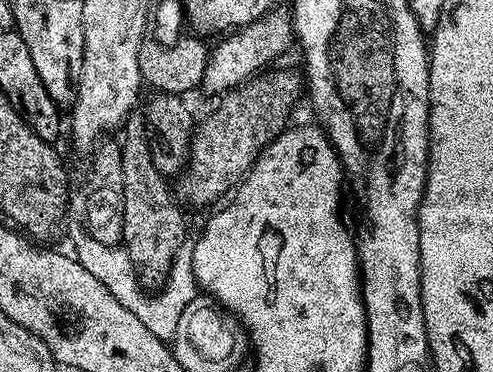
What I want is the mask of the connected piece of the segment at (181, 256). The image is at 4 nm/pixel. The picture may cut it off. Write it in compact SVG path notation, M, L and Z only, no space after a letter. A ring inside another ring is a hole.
M76 228L74 230L76 231L73 232L70 240L76 245L75 248L70 244L60 244L58 248L60 254L68 257L73 256L76 262L82 264L82 268L85 268L86 272L98 279L124 308L133 312L134 316L142 321L146 328L150 329L152 335L158 336L159 339L165 342L171 341L182 309L186 308L186 304L190 300L198 296L198 287L192 268L191 245L182 244L176 250L175 258L169 267L168 273L165 275L162 284L164 286L160 294L146 294L142 290L143 285L138 272L126 250L118 246L104 245L89 237L86 238L85 233L81 229ZM83 242L86 244L83 244Z

